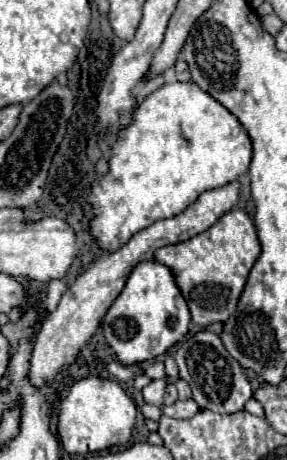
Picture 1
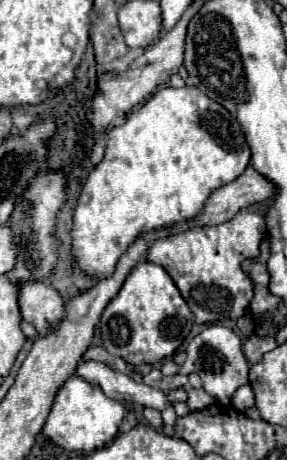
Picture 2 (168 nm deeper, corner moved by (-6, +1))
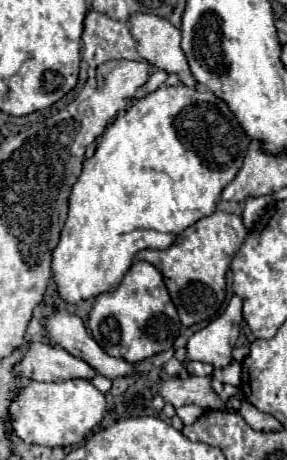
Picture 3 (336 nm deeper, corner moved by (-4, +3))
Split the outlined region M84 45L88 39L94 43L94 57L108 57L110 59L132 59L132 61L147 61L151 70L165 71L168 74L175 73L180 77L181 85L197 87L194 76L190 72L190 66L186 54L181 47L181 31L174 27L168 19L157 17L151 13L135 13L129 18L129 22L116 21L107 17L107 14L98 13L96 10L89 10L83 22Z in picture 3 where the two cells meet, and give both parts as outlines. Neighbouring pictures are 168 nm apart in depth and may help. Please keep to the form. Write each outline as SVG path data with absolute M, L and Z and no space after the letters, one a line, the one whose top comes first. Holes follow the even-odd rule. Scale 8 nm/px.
M89 10L83 22L84 45L88 39L94 43L94 57L108 57L110 59L132 59L140 61L140 54L136 49L136 42L129 24L123 21L116 21L107 17L107 14L98 13L96 10Z
M135 13L129 18L128 24L141 60L147 61L151 65L152 71L160 69L160 71L165 71L168 74L175 73L180 77L181 85L192 88L198 86L190 72L186 54L181 47L181 31L179 28L174 27L168 19L157 17L157 15L151 13Z

